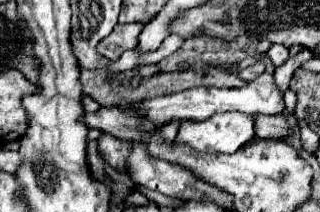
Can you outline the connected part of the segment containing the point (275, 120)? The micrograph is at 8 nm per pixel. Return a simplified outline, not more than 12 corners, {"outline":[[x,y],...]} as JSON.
{"outline":[[253,115],[255,135],[281,139],[291,133],[283,115]]}

